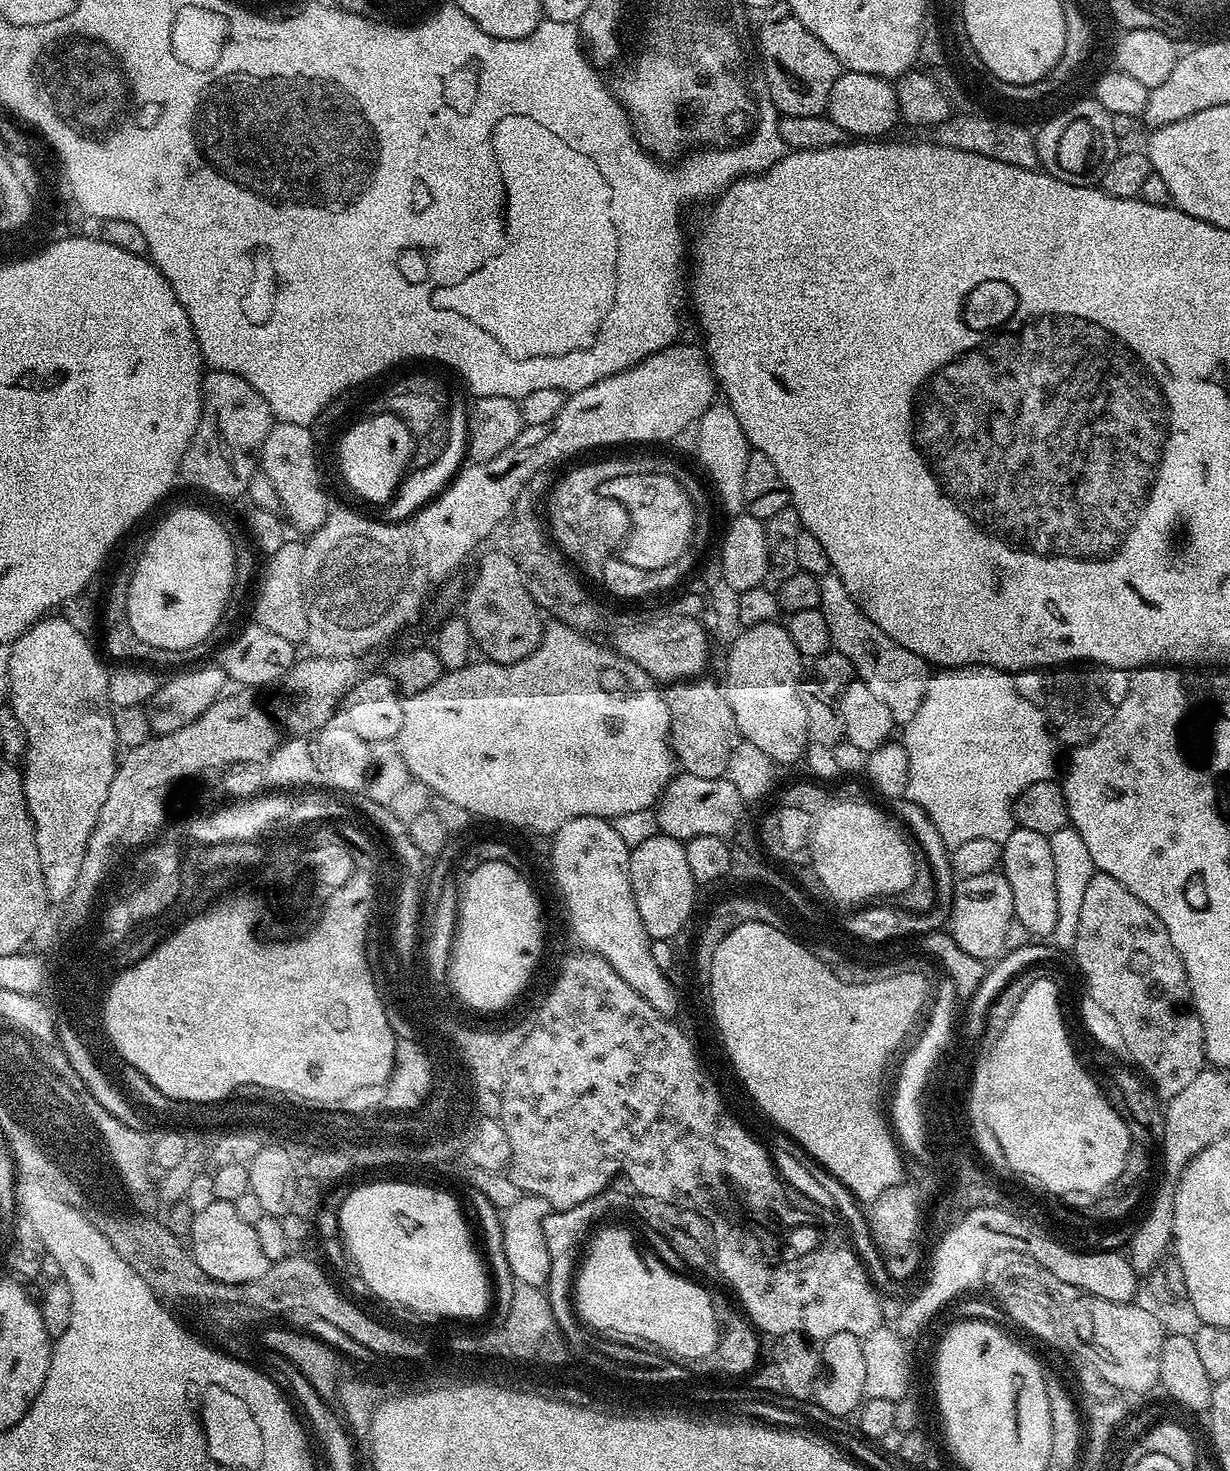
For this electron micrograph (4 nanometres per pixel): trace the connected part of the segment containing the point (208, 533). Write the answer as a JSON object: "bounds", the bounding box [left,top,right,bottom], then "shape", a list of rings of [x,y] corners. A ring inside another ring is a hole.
{"bounds":[126,508,236,650],"shape":[[[180,508],[177,512],[172,512],[156,529],[152,532],[152,537],[144,544],[144,549],[140,552],[140,557],[136,560],[136,565],[130,568],[128,577],[128,595],[126,603],[128,605],[128,621],[130,630],[146,642],[146,646],[158,646],[162,650],[186,650],[190,646],[198,646],[205,643],[208,635],[220,624],[220,619],[224,616],[224,611],[228,608],[228,600],[233,599],[232,587],[236,585],[236,555],[232,545],[232,532],[224,529],[224,524],[216,516],[211,516],[208,512],[203,512],[200,508]]]}

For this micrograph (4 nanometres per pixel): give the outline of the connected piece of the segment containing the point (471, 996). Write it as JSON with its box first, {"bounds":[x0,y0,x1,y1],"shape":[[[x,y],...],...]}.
{"bounds":[450,861,546,1008],"shape":[[[490,861],[478,866],[463,877],[463,886],[458,892],[459,917],[452,941],[450,961],[450,988],[458,998],[464,996],[466,1006],[480,1004],[480,1008],[509,1007],[516,995],[523,993],[529,973],[538,968],[540,951],[546,946],[544,928],[540,925],[542,911],[540,900],[534,889],[528,885],[520,868],[512,868],[502,861]]]}

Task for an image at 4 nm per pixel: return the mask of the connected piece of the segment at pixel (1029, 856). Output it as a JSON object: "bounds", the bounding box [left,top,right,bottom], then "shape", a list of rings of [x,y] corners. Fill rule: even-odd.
{"bounds":[1000,826,1058,938],"shape":[[[1016,826],[1005,838],[1000,860],[1006,882],[1010,882],[1010,894],[1014,894],[1014,919],[1022,922],[1026,930],[1030,930],[1033,938],[1050,938],[1054,934],[1054,926],[1058,926],[1058,878],[1054,874],[1054,853],[1050,851],[1047,836],[1038,834],[1038,830],[1026,830]]]}

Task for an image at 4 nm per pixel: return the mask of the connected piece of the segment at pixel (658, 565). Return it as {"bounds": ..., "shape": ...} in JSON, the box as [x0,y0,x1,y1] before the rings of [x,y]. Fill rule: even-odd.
{"bounds":[602,472,698,570],"shape":[[[635,472],[622,478],[610,478],[602,487],[604,492],[612,492],[612,496],[620,496],[620,500],[628,504],[632,520],[636,520],[636,532],[632,532],[632,544],[628,544],[623,562],[630,562],[639,569],[657,570],[669,566],[689,549],[698,512],[675,478],[663,476],[661,472]]]}

